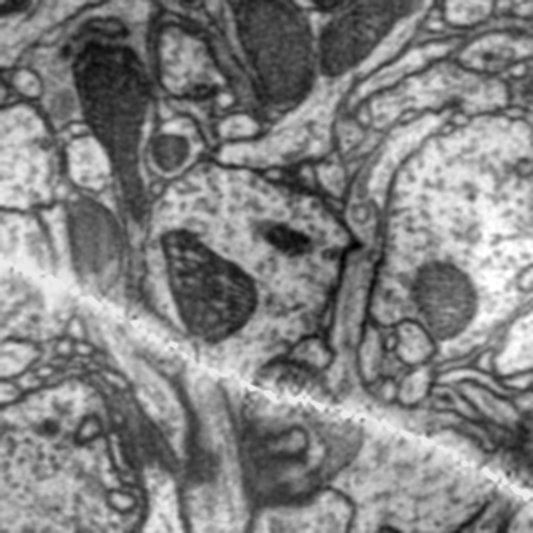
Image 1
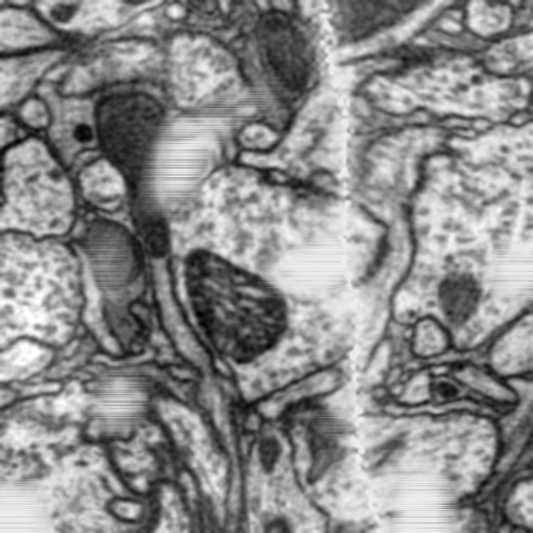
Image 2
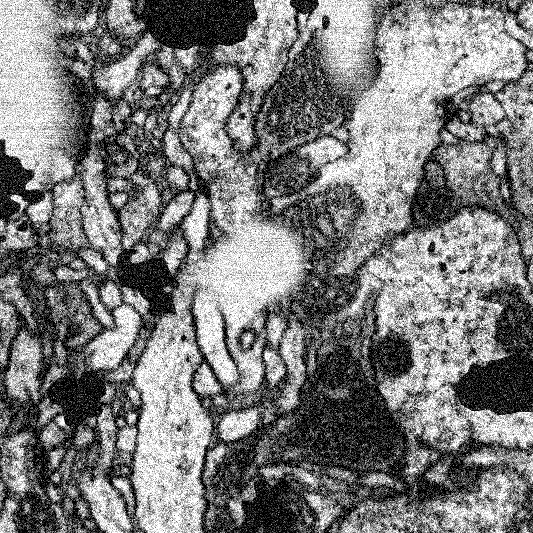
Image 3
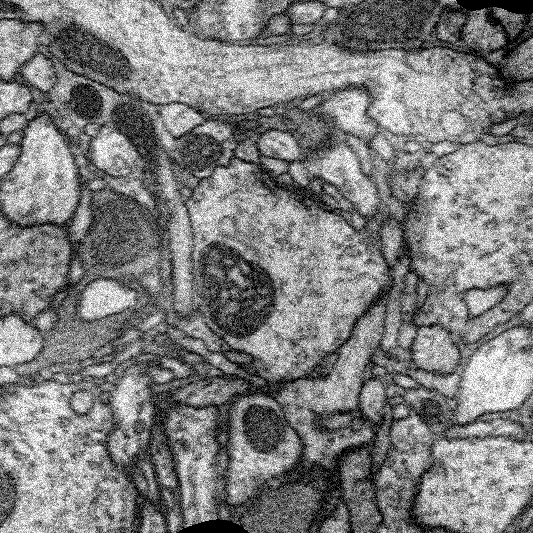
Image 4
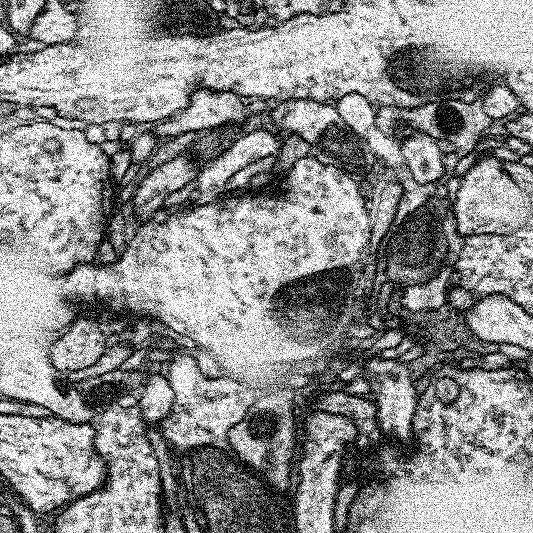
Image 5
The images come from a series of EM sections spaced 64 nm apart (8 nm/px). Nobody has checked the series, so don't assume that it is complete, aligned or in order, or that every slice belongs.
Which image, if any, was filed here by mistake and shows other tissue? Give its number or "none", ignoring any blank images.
3

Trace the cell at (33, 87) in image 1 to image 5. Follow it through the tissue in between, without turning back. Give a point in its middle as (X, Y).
(502, 100)

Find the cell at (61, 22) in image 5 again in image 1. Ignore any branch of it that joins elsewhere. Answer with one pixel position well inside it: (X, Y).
(464, 8)

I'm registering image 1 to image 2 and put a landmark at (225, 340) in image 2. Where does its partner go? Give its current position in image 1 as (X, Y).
(202, 322)

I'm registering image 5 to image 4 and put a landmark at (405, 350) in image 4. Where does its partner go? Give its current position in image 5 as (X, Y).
(117, 343)

